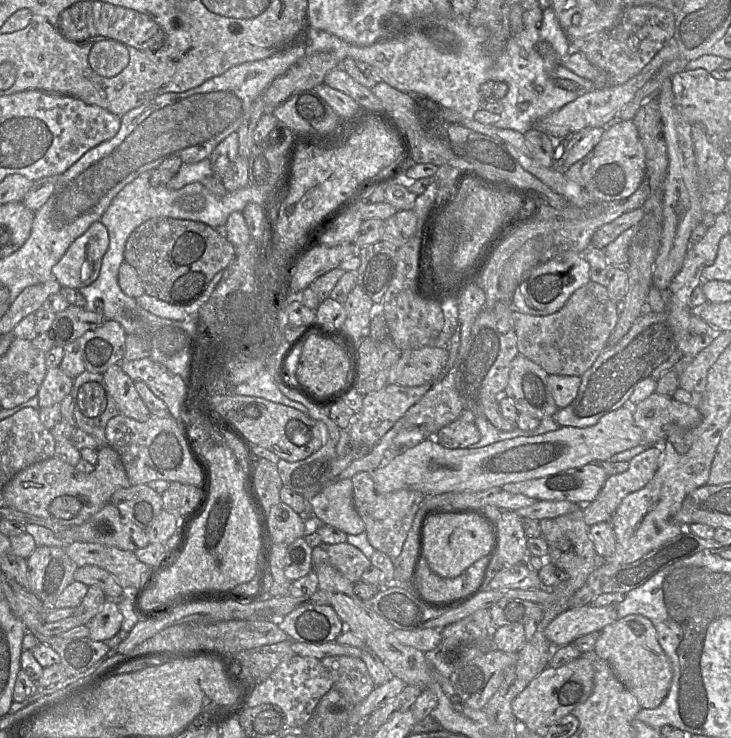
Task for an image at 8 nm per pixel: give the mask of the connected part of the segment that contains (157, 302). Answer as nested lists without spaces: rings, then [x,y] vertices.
[[[144,293],[136,298],[136,302],[141,308],[158,317],[183,321],[196,318],[199,315],[199,310],[209,300],[210,296],[209,293],[203,293],[199,299],[189,306],[176,306]]]

